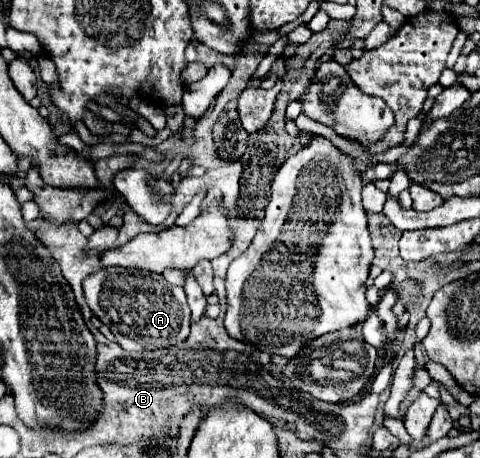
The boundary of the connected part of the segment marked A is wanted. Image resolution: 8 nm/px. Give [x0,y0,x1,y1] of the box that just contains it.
[82,267,190,353]

